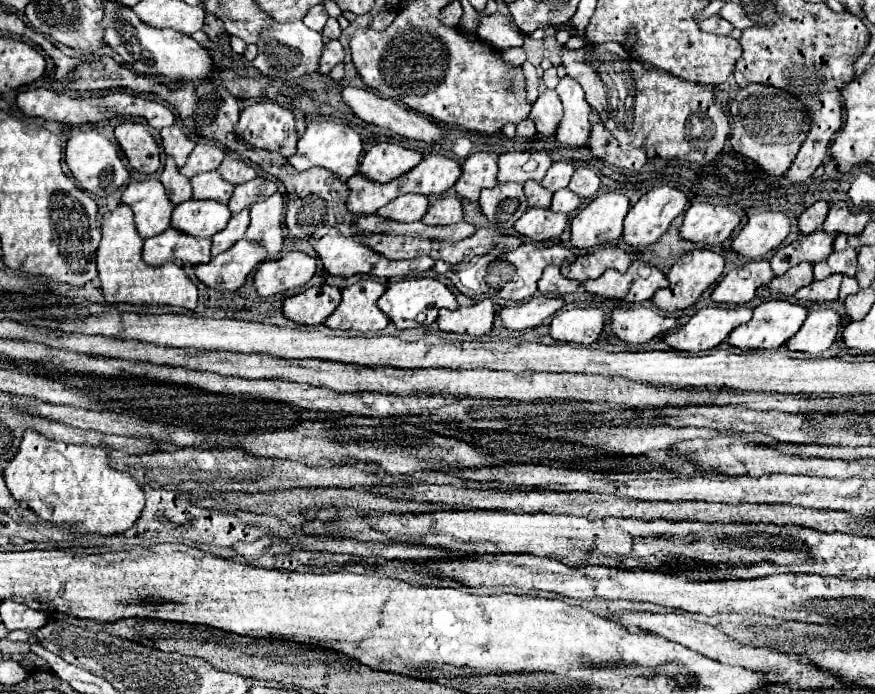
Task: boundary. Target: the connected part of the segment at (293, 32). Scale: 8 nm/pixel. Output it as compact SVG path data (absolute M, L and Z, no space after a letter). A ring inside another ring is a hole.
M298 19L290 21L290 23L272 21L272 25L264 27L264 31L260 33L260 37L256 41L258 55L256 55L256 59L252 63L264 75L282 77L282 79L296 79L296 77L302 77L306 73L318 71L318 59L320 59L322 45L324 45L322 35L318 31L308 29Z

